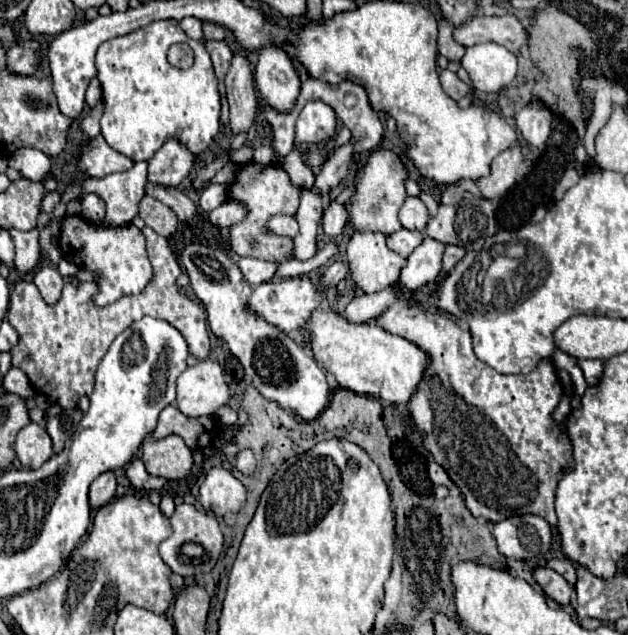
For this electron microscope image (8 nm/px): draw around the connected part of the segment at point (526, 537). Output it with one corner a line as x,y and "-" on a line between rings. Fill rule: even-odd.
512,516
494,524
498,552
514,560
542,560
550,550
552,532
540,516

